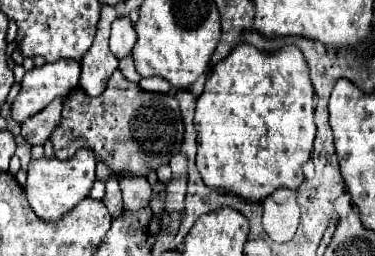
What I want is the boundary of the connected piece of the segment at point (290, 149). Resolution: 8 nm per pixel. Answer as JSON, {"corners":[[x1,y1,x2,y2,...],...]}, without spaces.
{"corners":[[237,45,225,61,213,67,205,91,197,99,197,169,205,185,239,195,251,203,261,203,279,187,297,189,305,179,301,167,309,161,315,139,313,95,307,61,295,45,283,47,275,55,263,53,251,45]]}

